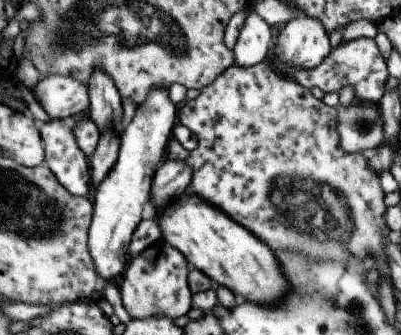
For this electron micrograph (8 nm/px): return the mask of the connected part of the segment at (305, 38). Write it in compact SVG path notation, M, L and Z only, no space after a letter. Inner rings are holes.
M308 16L283 24L275 44L271 58L304 69L317 66L330 51L325 27L321 21Z

